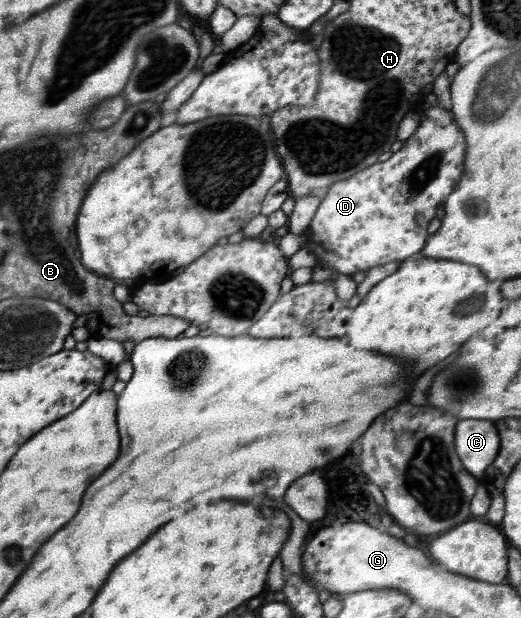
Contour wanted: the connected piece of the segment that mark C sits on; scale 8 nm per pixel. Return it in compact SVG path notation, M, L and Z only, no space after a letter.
M477 418L459 420L455 429L455 448L463 466L479 477L495 460L500 440L494 422Z

